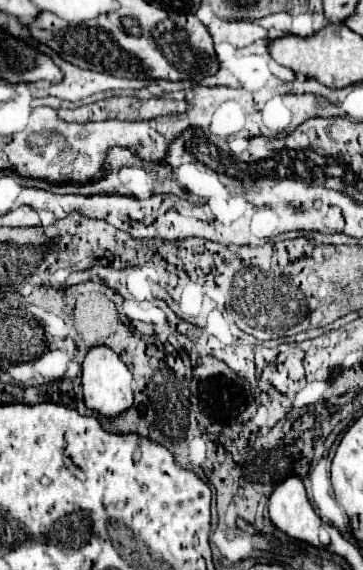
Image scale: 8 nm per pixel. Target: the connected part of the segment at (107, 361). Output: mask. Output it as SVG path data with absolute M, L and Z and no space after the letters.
M94 347L88 351L82 365L82 391L86 407L104 417L118 417L126 413L126 409L130 409L130 405L134 403L132 375L124 361L108 347Z

